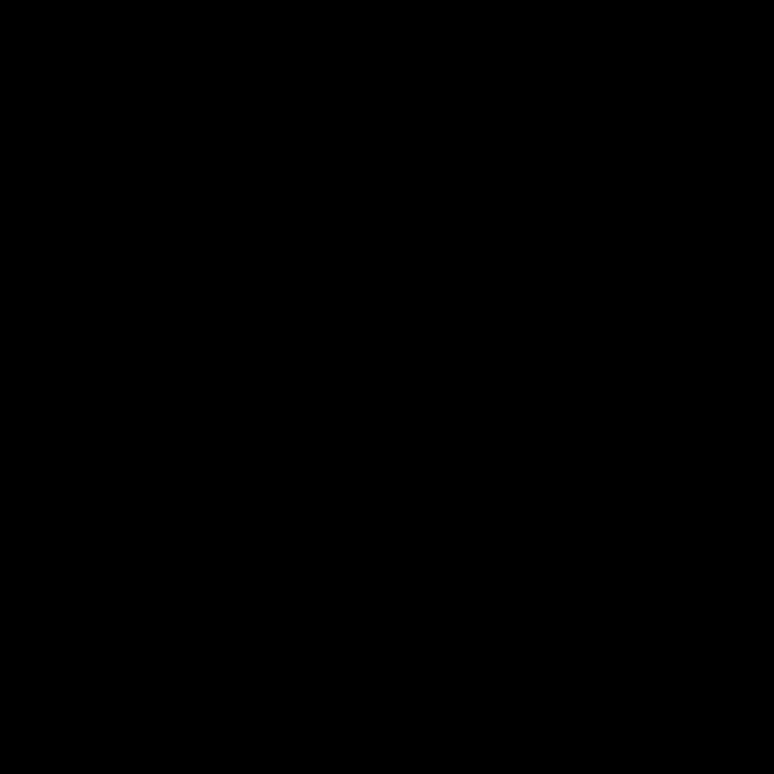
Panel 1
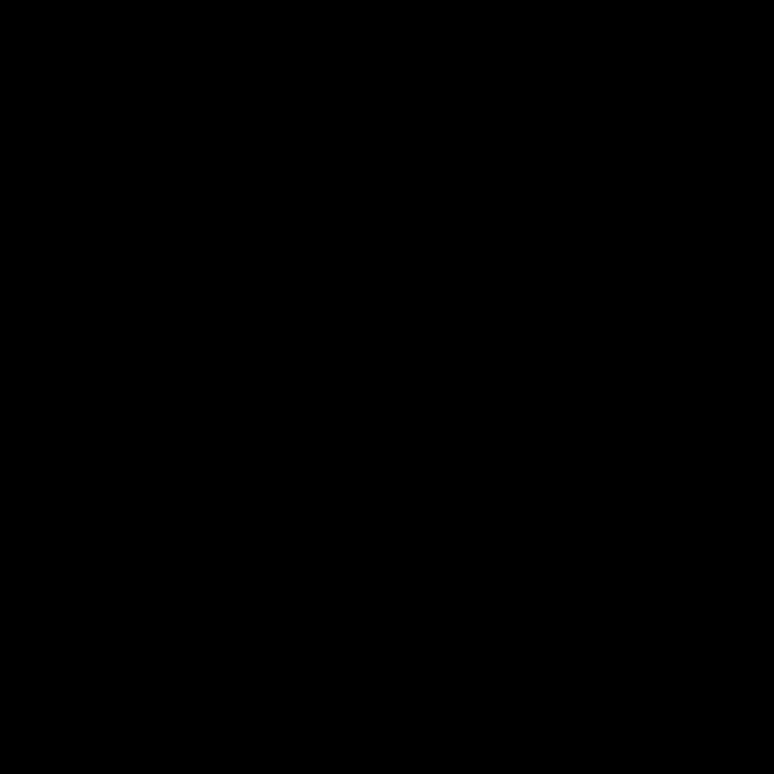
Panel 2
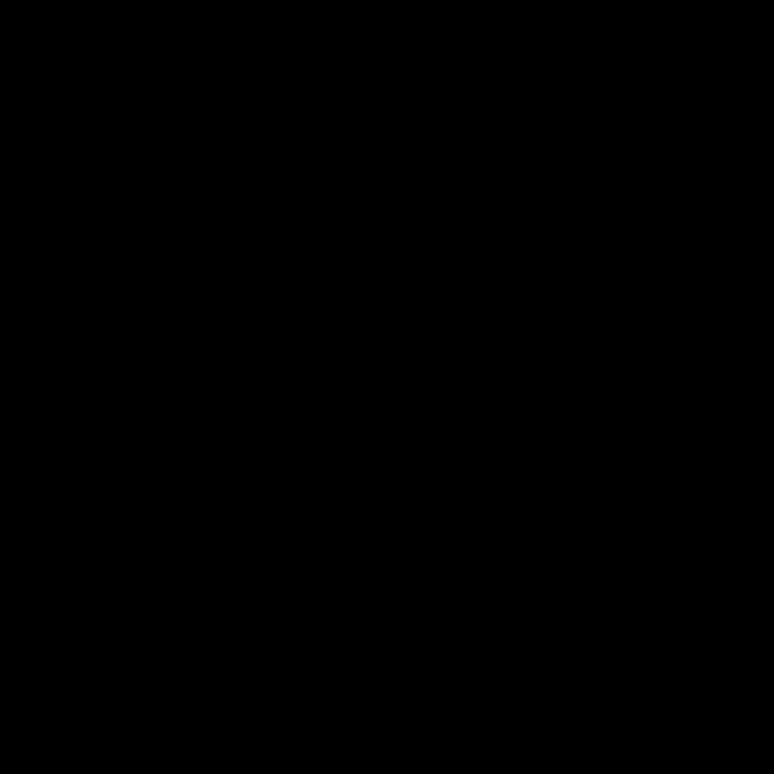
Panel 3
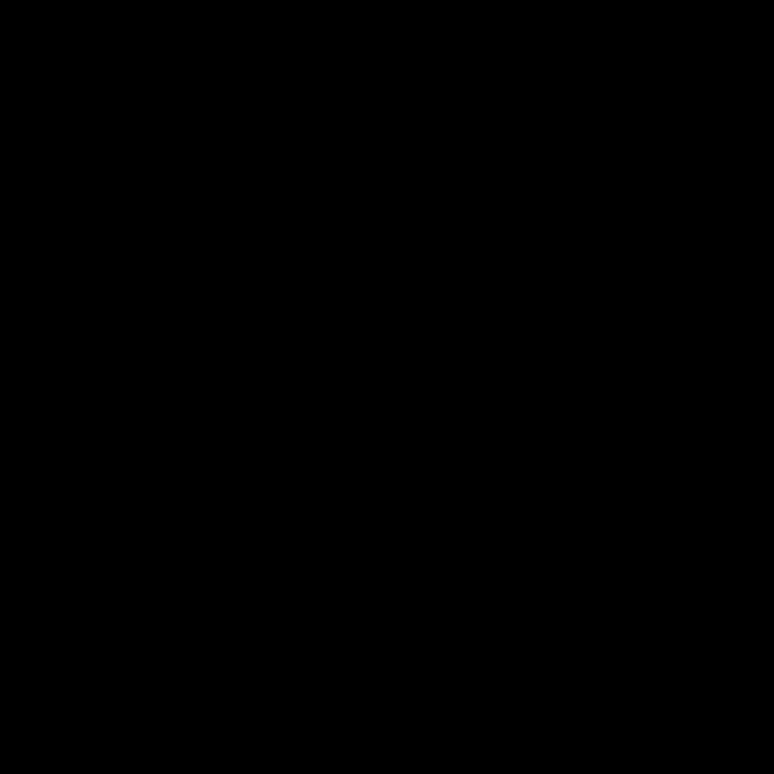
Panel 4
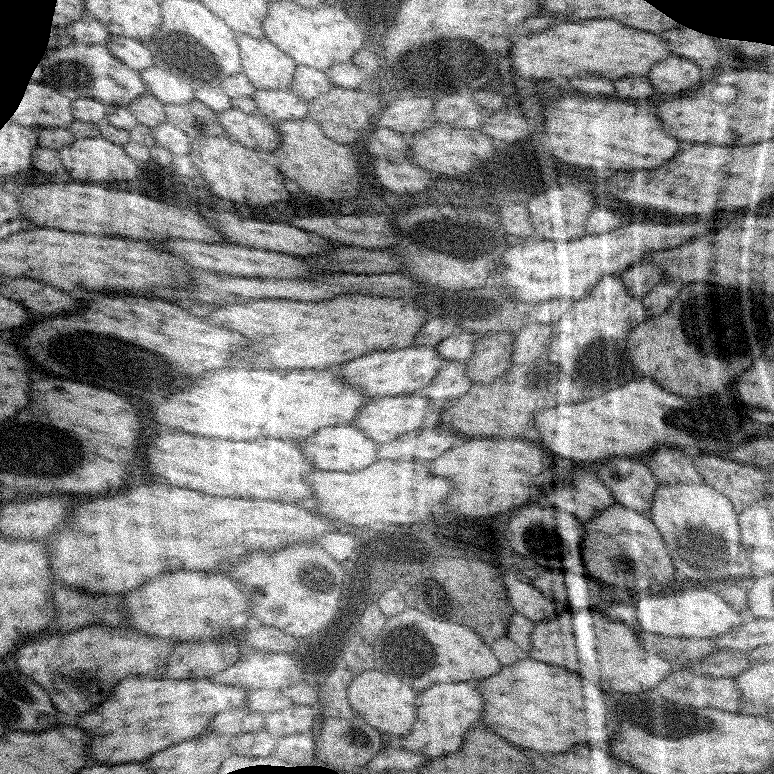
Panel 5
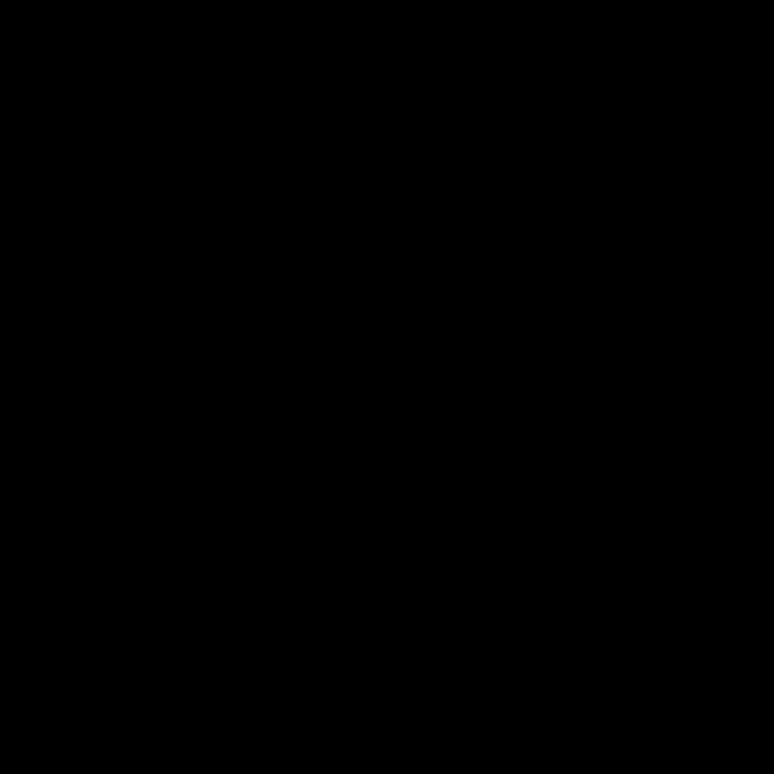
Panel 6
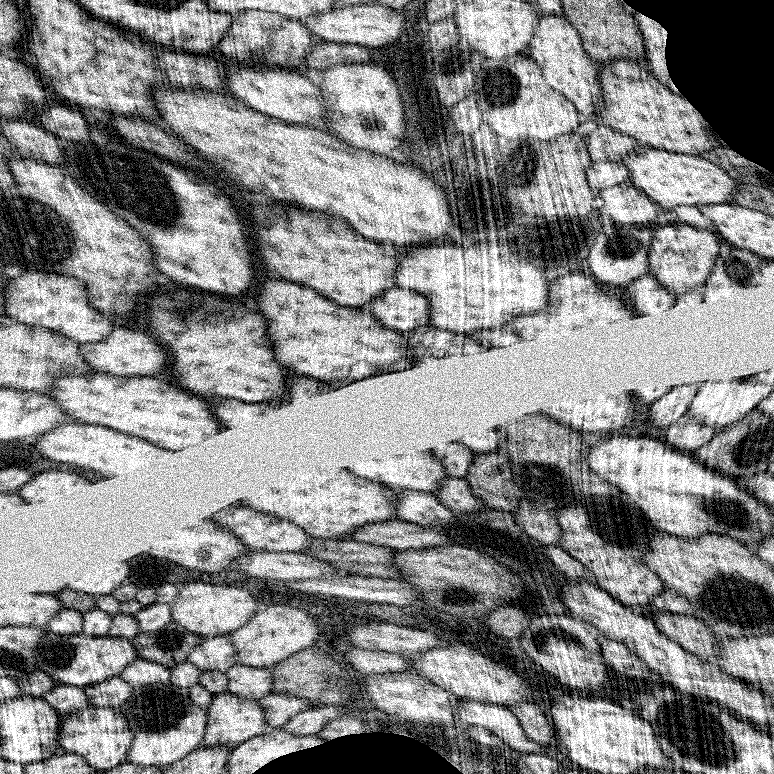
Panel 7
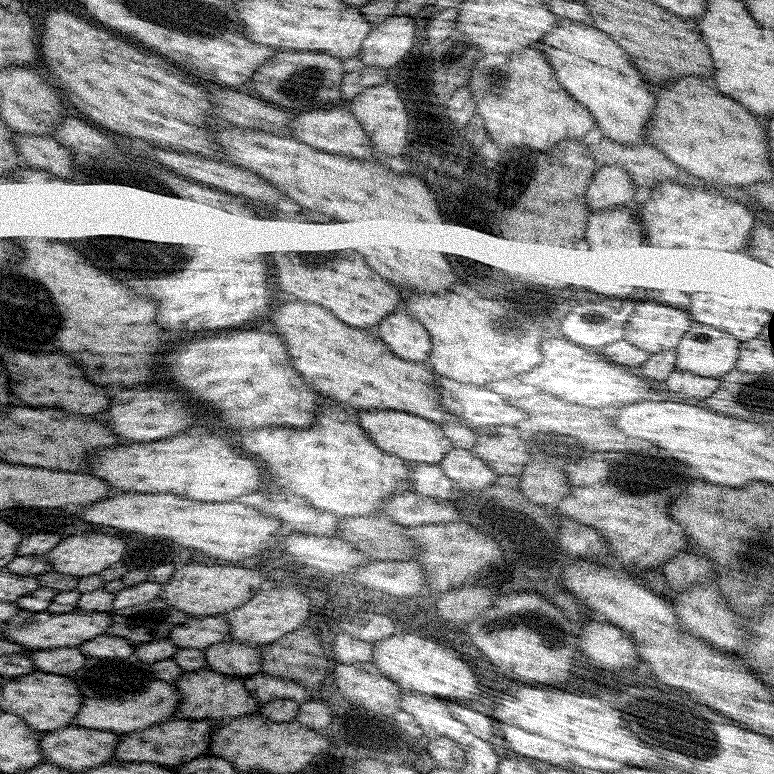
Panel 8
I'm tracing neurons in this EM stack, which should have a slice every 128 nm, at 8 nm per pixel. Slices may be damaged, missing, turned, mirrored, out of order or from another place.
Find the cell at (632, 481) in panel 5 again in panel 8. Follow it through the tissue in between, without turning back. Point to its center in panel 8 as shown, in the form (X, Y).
(660, 364)

